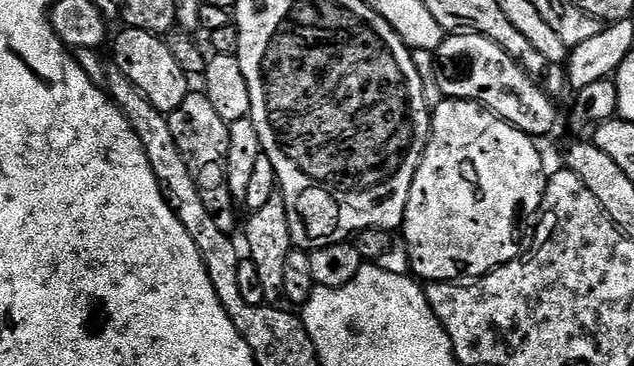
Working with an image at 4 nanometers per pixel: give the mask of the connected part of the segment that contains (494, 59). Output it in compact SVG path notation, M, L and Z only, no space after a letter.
M470 32L448 33L435 54L435 75L444 99L456 98L466 102L479 102L499 118L505 119L518 130L524 130L532 136L547 134L555 126L556 103L551 95L546 94L539 87L539 83L527 75L527 71L513 60L513 56L509 56L509 52L505 52L505 48L501 48L496 42L485 36Z

